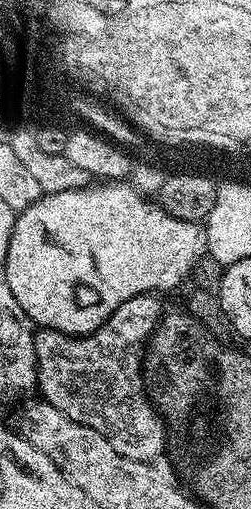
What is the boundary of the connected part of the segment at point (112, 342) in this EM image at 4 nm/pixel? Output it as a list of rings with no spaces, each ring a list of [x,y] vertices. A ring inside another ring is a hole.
[[[138,295],[127,299],[127,303],[117,308],[96,331],[82,337],[72,337],[63,331],[43,328],[38,328],[33,334],[40,396],[63,411],[67,419],[75,419],[75,423],[83,423],[99,431],[99,435],[103,435],[119,455],[146,463],[156,462],[156,457],[164,451],[165,429],[167,430],[167,422],[157,412],[143,376],[143,358],[149,338],[157,330],[157,322],[163,316],[161,299],[157,295]]]

